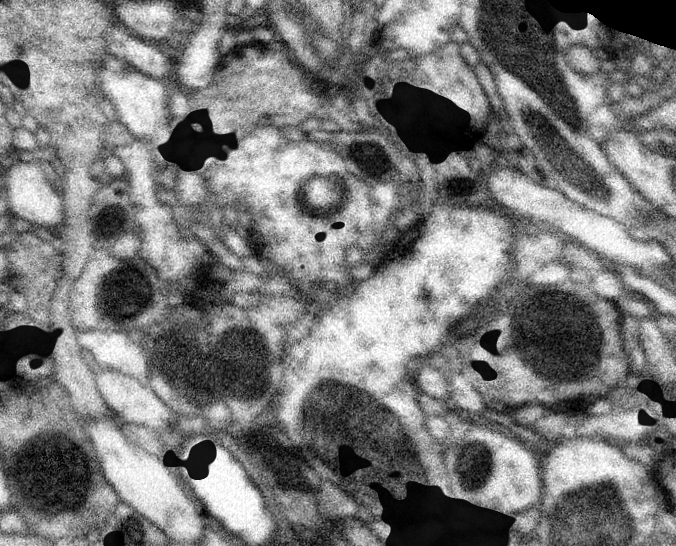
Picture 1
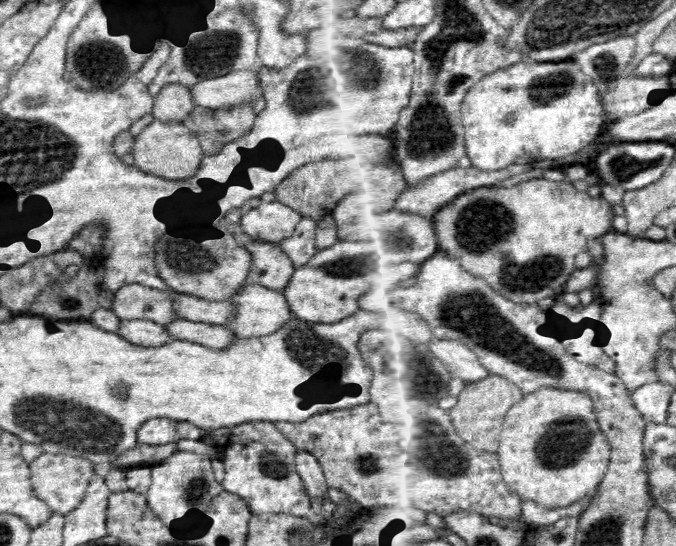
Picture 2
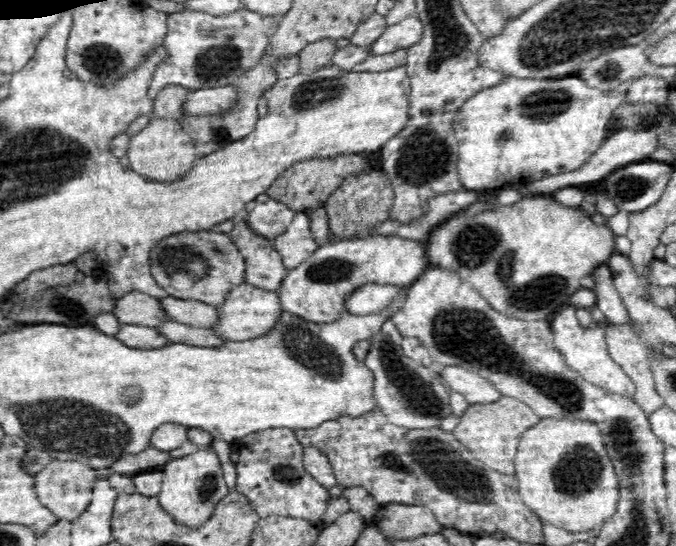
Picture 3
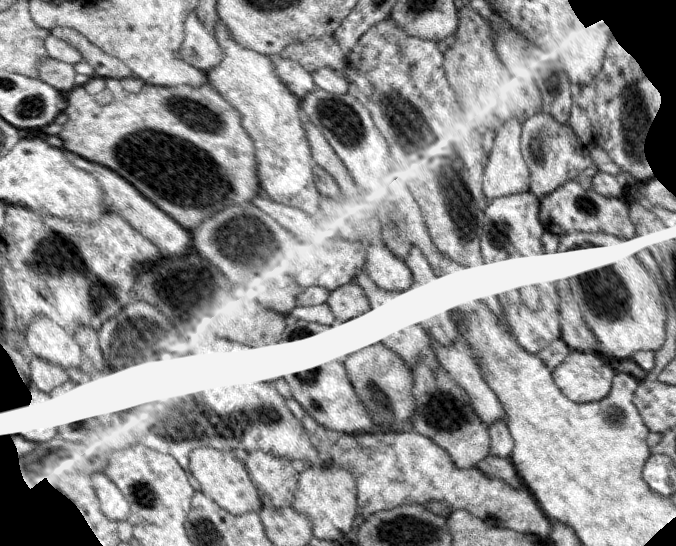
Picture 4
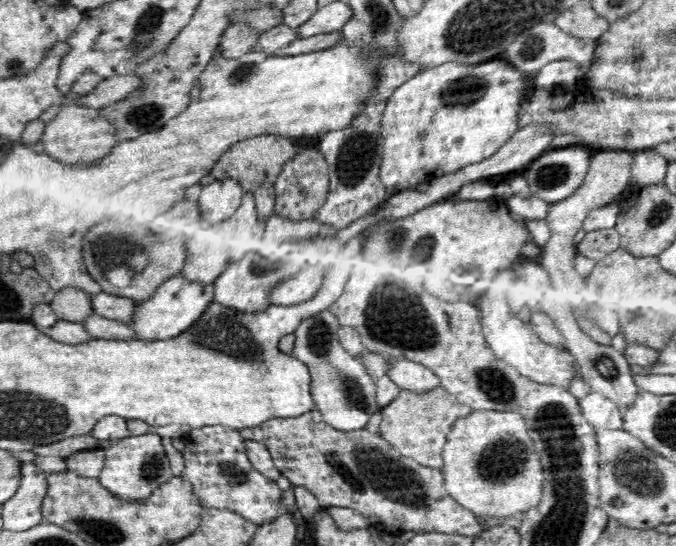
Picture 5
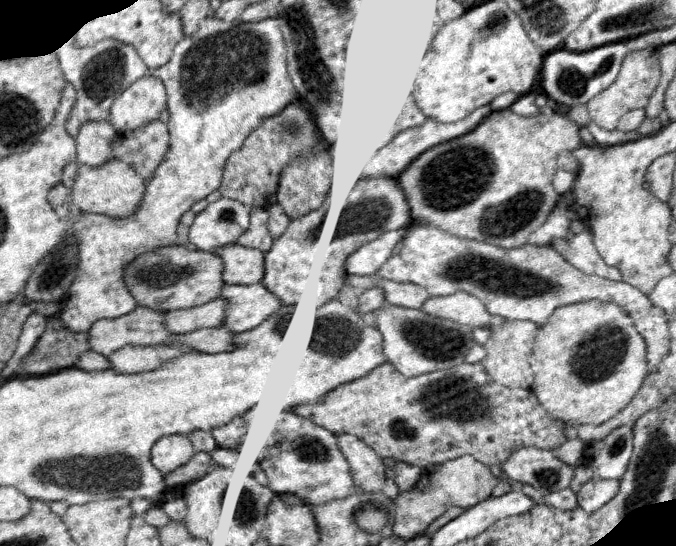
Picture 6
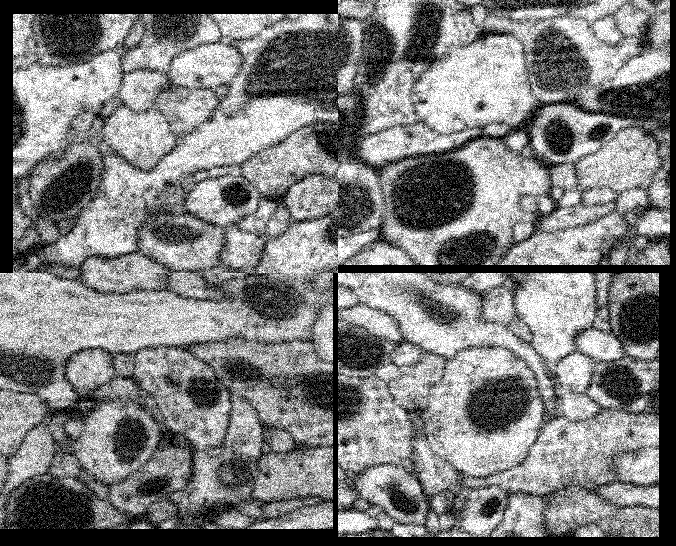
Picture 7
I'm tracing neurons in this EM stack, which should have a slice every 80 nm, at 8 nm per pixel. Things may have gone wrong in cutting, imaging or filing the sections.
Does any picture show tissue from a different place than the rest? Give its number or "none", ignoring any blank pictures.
1

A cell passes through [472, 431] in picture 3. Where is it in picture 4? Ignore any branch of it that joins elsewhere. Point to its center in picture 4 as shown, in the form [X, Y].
[323, 51]

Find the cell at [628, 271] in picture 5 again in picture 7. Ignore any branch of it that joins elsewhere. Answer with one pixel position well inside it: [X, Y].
[644, 308]

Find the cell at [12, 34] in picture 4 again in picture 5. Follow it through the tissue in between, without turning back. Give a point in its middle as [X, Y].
[610, 175]

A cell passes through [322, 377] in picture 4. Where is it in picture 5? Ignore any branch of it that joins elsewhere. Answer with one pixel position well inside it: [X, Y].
[220, 199]

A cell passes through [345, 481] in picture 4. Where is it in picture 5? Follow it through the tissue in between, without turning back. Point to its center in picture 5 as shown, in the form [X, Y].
[77, 134]

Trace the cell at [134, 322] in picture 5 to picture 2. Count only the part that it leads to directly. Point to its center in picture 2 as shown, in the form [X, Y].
[261, 311]

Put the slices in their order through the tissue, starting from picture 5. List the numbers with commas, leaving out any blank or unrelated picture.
5, 3, 2, 6, 7, 4

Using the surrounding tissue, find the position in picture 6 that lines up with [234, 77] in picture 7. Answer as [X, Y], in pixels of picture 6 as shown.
[172, 105]

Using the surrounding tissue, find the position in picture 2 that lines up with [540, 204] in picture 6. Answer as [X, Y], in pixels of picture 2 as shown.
[554, 275]

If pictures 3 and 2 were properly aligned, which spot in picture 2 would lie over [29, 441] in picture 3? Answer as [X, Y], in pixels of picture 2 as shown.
[19, 433]

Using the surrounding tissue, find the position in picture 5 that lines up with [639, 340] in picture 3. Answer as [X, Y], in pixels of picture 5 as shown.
[566, 330]

